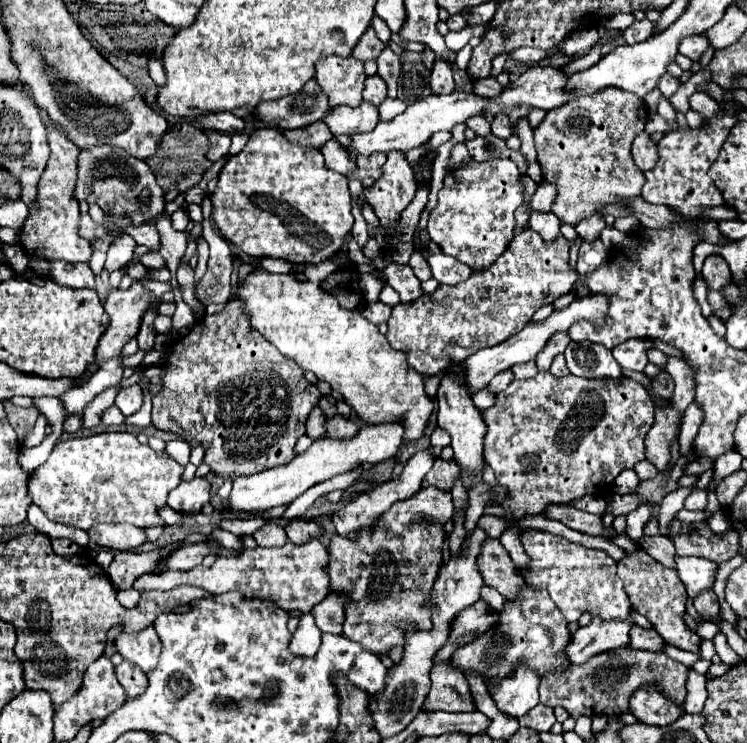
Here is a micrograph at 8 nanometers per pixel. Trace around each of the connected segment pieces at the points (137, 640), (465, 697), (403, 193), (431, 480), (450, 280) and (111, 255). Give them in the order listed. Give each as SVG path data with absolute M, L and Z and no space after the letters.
M152 626L144 628L138 634L122 632L114 638L114 648L118 654L122 654L126 660L140 666L144 672L150 672L160 656L160 640Z
M450 660L436 662L432 666L432 688L424 702L424 708L444 710L444 712L476 712L472 694L468 692L468 682L460 668L452 666Z
M390 152L388 162L382 166L382 176L374 186L366 188L366 200L384 228L394 228L400 222L402 210L414 200L418 186L412 176L410 164L402 152Z
M436 460L432 470L426 474L424 484L422 486L438 486L438 488L452 488L452 482L458 476L458 466L454 464L454 460L444 462L444 460Z
M434 254L428 258L428 264L432 268L432 276L436 280L444 280L444 284L456 284L458 280L466 280L472 270L458 262L456 258L450 258L446 254Z
M128 234L120 236L120 238L112 244L112 248L108 250L106 268L108 268L110 272L118 270L122 264L126 264L126 262L130 262L130 260L134 258L134 250L136 250L136 242L134 242L134 238L128 236Z

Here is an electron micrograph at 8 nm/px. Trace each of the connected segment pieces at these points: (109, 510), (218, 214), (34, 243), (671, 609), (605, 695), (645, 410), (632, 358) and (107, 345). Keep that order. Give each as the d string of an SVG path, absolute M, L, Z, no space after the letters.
M104 432L82 440L74 438L58 442L50 458L30 474L28 488L34 504L54 522L82 530L90 530L94 524L100 522L128 522L138 528L148 528L154 524L162 524L162 518L156 510L166 504L168 492L180 484L182 472L184 468L178 462L174 462L166 452L154 452L150 446L140 444L136 436L124 432Z
M258 128L252 132L246 148L228 158L220 172L218 188L210 194L210 198L214 206L212 218L220 234L254 258L270 256L288 260L290 264L318 264L342 250L344 238L354 226L346 176L328 170L318 148L290 144L276 128Z
M40 110L40 116L48 130L48 146L50 146L50 162L40 178L38 184L38 204L30 206L30 216L26 218L22 230L20 230L20 244L30 256L46 258L46 260L64 260L70 264L82 262L90 264L92 258L92 244L88 240L82 240L78 236L78 202L72 198L74 194L74 180L78 172L78 152L80 148L70 144L66 140L64 132L58 128L58 124L52 124L48 114Z
M642 548L636 554L628 554L624 560L618 562L618 576L624 582L624 590L630 596L632 608L636 612L640 612L642 616L646 616L654 630L672 646L680 648L680 650L688 650L698 654L700 652L700 640L698 636L694 636L692 630L686 628L682 616L686 612L686 588L682 584L682 580L678 578L678 574L670 568L664 568L660 562L656 562L654 558L650 558Z
M620 646L610 652L600 652L592 656L588 662L576 666L570 664L564 670L546 672L540 682L540 704L556 708L562 706L572 718L578 716L618 716L628 712L628 700L632 694L632 684L648 684L650 680L658 680L662 684L662 690L674 698L676 702L682 702L686 698L686 674L688 668L666 654L660 652L648 652L648 650L636 650L632 646Z
M536 362L512 366L512 372L516 380L496 396L492 408L482 412L488 424L484 460L492 466L498 484L510 492L510 498L502 502L502 508L510 510L506 518L536 516L548 504L568 504L586 494L604 496L622 470L634 468L636 462L644 460L644 438L654 424L654 402L640 382L630 378L618 382L582 380L574 374L558 378L550 372L538 372Z
M636 338L636 340L626 340L624 344L620 344L618 348L612 350L612 354L622 368L644 372L646 364L648 364L648 350L652 350L652 348L654 348L652 340Z
M134 280L128 290L112 290L112 292L108 294L108 298L106 298L106 302L104 302L104 310L106 310L106 314L110 316L110 326L108 326L108 330L102 334L100 344L98 344L98 348L96 348L96 362L86 370L82 382L86 382L106 360L110 360L110 358L114 358L114 356L120 354L122 346L138 334L144 312L150 310L150 308L152 308L154 312L158 312L160 302L162 302L162 300L156 298L150 290L146 290L146 288L142 286L142 282L138 282L138 280Z

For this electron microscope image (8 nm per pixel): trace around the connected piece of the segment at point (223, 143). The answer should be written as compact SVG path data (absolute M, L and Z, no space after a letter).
M206 132L206 136L208 136L208 142L210 142L210 148L206 152L206 158L210 162L218 162L220 158L224 158L228 154L230 136L226 136L222 132Z

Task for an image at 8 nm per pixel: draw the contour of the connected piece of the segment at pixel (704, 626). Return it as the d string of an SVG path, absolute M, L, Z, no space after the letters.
M700 622L698 628L696 628L696 634L700 636L700 640L710 640L710 638L714 638L714 634L716 634L718 630L720 630L720 628L718 628L716 624L712 624L712 622Z

